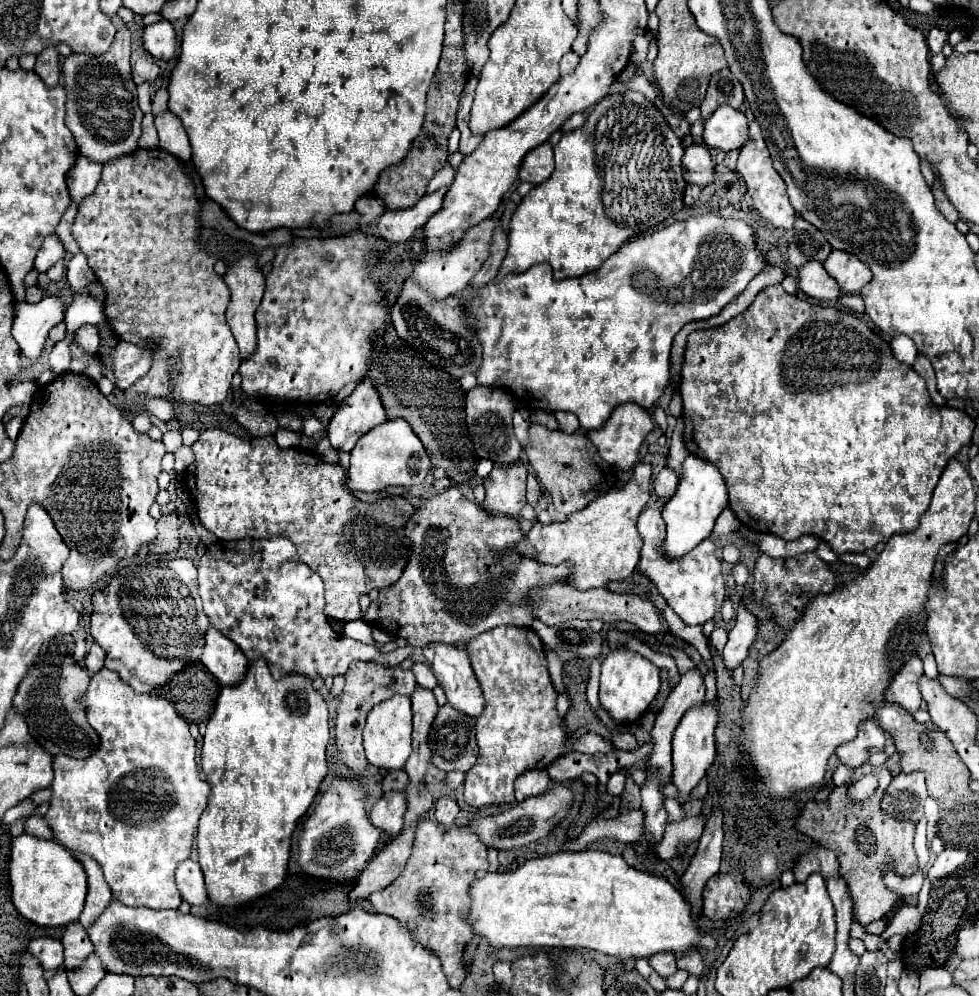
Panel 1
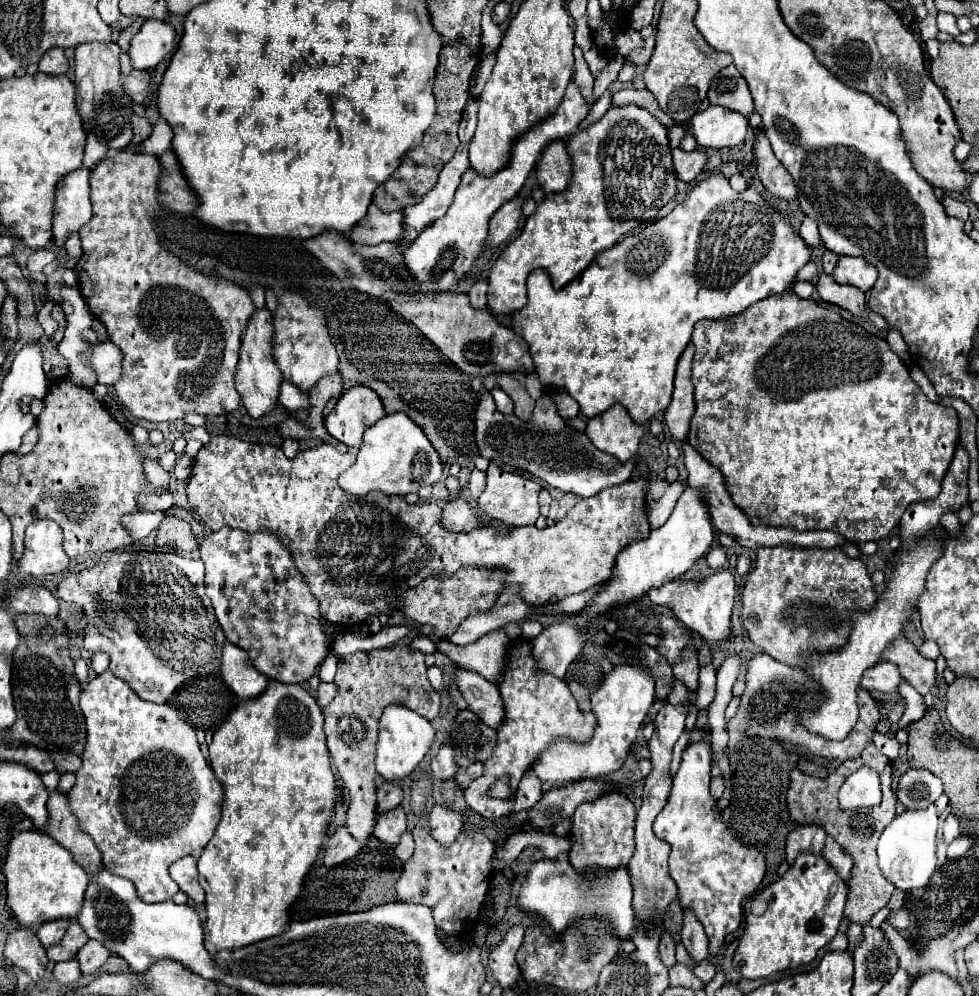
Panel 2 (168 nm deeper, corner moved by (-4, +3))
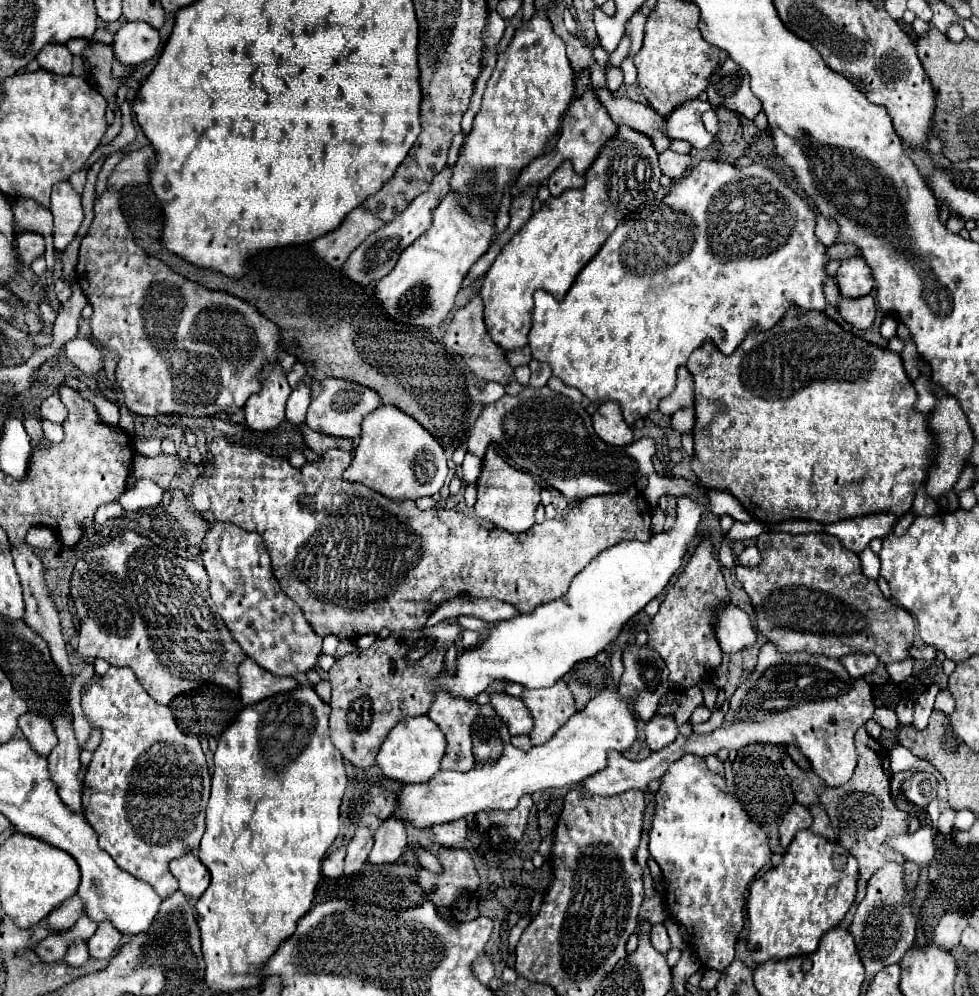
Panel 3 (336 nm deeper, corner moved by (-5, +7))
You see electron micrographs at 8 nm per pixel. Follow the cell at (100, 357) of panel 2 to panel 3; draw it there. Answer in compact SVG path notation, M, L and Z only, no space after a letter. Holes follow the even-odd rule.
M76 337L64 345L64 355L72 361L86 377L94 377L102 369L102 351L90 339Z

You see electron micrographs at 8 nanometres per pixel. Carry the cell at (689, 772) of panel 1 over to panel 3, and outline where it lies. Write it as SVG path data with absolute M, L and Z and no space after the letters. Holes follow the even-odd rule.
M684 755L672 763L660 779L660 789L654 793L656 813L650 829L650 857L660 865L666 883L664 901L668 911L688 931L688 947L698 953L698 961L708 969L724 971L734 961L734 947L740 931L744 929L746 891L754 875L770 861L770 847L764 829L754 823L736 797L728 797L726 779L712 773L704 759Z

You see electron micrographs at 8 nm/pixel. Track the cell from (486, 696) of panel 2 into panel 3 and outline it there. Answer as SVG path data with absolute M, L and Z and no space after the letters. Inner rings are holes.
M494 693L490 705L494 711L502 717L502 721L508 725L510 735L530 735L534 729L534 721L522 699L516 699L506 693Z

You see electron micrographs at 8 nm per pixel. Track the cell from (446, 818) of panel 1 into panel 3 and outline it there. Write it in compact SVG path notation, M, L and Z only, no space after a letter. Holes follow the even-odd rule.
M460 819L460 821L434 825L432 833L434 833L434 843L438 847L454 847L466 839L468 823L466 823L466 819Z

